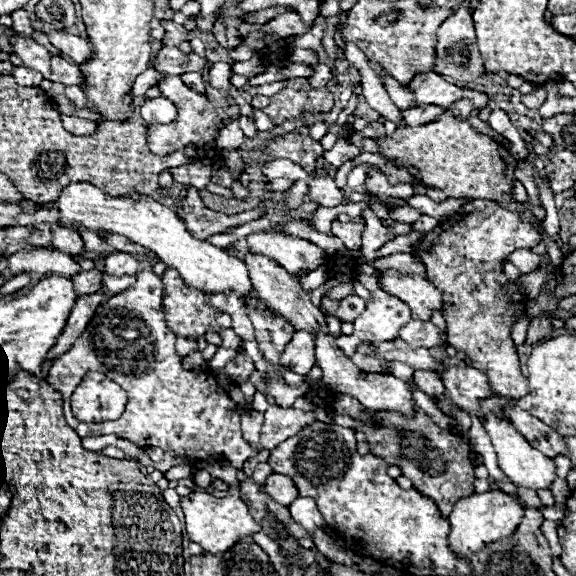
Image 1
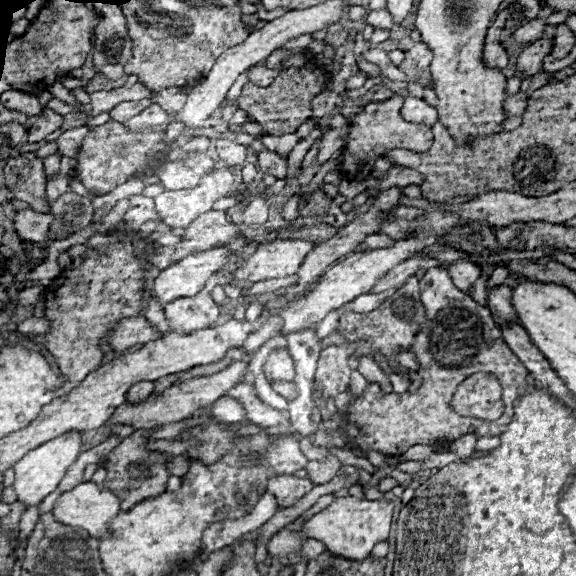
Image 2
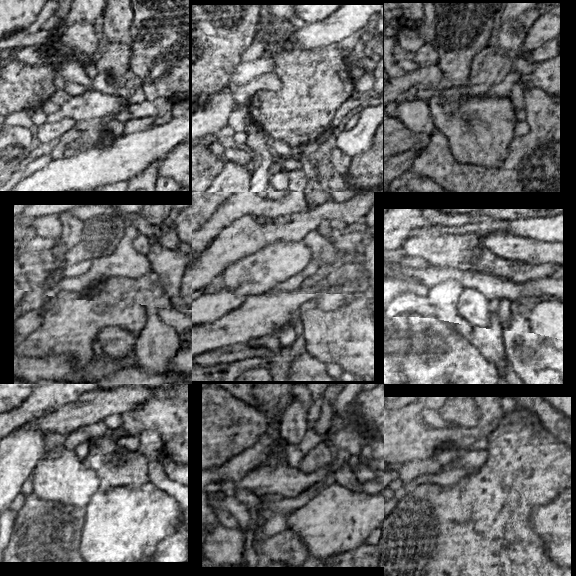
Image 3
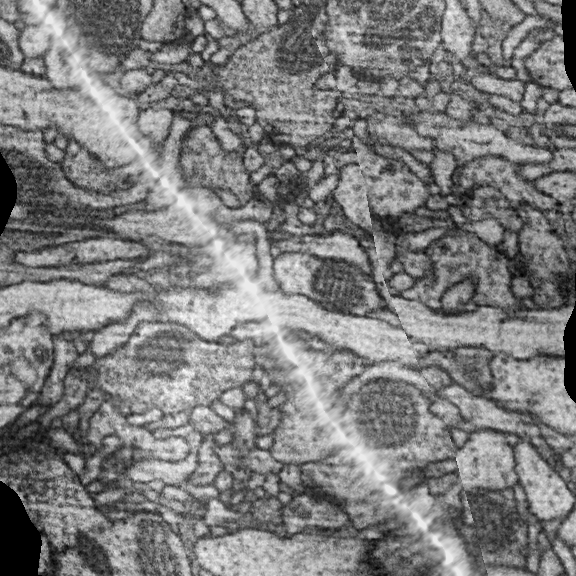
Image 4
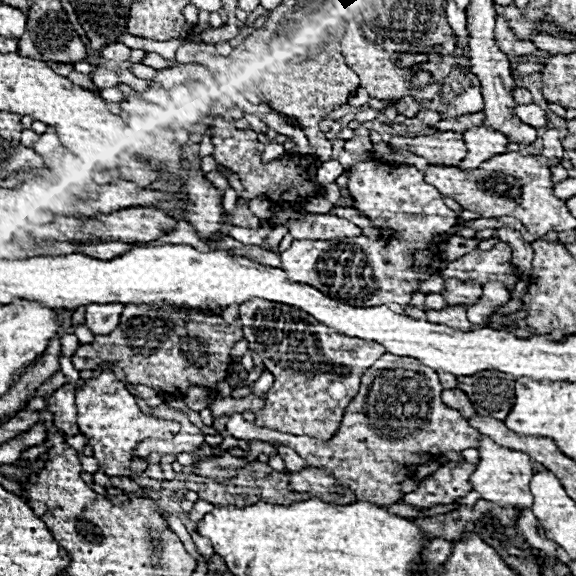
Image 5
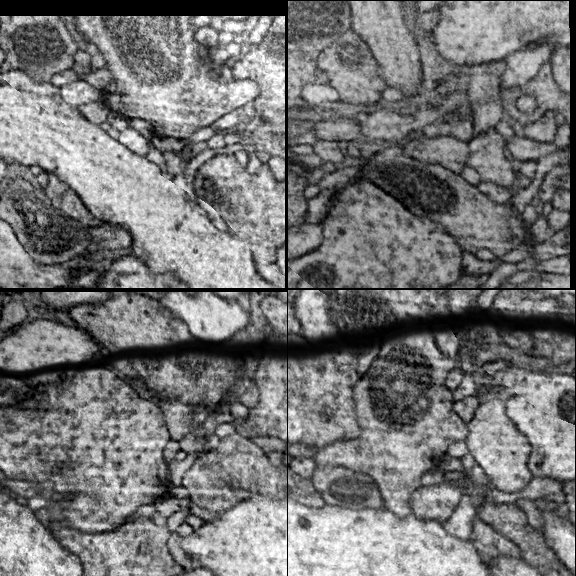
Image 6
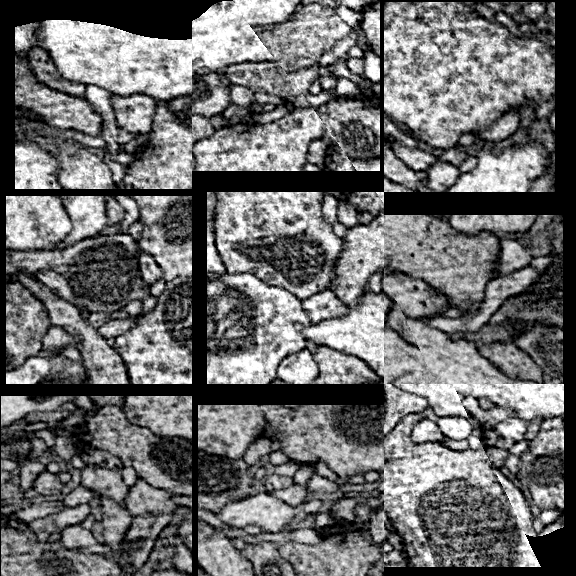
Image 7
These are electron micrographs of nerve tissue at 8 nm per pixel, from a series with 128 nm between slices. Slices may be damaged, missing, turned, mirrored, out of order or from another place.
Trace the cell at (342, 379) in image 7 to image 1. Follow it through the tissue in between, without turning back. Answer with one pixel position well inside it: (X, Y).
(198, 123)

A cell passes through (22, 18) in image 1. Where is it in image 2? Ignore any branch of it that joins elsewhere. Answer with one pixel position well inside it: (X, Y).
(529, 61)

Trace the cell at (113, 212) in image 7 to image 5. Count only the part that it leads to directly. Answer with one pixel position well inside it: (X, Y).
(458, 401)

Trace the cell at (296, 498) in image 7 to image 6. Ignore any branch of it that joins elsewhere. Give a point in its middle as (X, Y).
(329, 132)

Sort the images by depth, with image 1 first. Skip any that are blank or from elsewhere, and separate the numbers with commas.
1, 2, 3, 4, 5, 6, 7

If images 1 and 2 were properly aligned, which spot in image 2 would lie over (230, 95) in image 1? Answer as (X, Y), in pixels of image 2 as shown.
(345, 95)

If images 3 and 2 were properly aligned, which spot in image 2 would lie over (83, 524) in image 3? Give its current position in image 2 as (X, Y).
(102, 541)

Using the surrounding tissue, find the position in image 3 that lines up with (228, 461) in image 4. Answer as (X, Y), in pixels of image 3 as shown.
(353, 425)

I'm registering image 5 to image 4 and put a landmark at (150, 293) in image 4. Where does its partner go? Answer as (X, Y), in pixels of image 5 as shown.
(145, 265)

